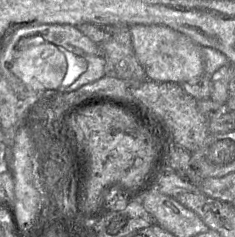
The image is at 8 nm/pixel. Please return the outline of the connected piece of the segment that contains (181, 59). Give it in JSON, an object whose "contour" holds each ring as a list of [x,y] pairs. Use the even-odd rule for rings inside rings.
{"contour":[[[165,25],[130,26],[135,56],[146,72],[147,79],[156,82],[184,83],[205,74],[202,47],[188,36]]]}

